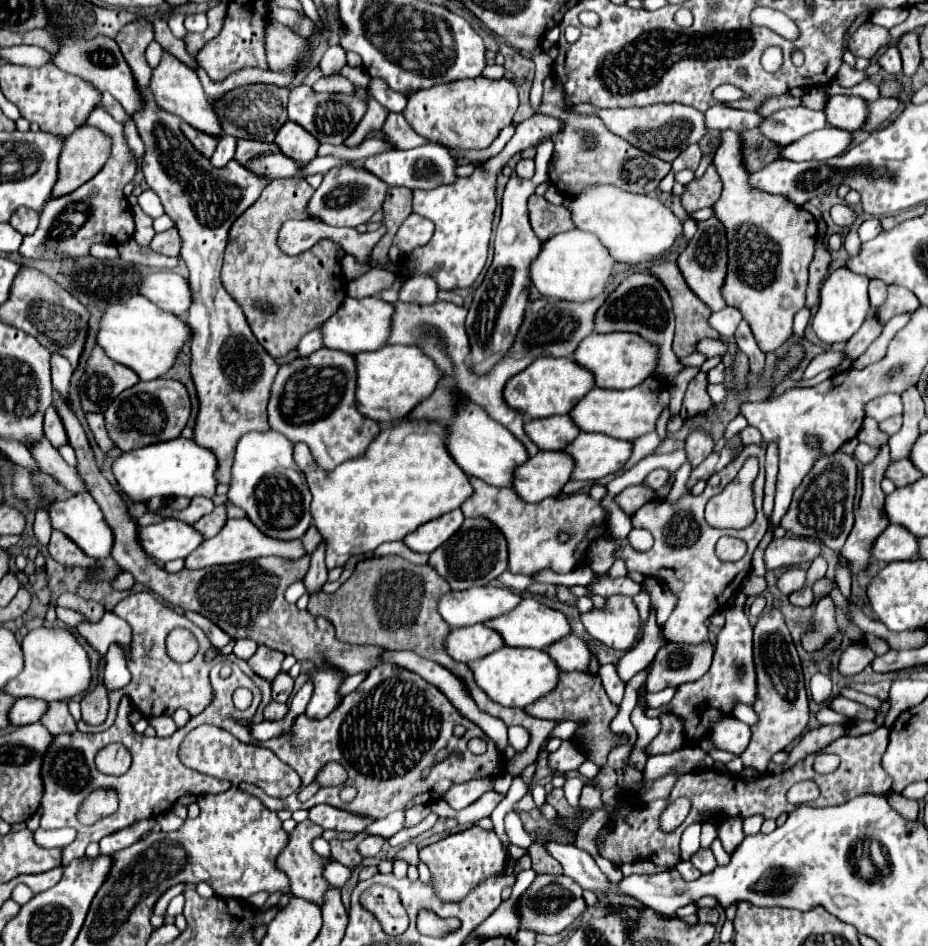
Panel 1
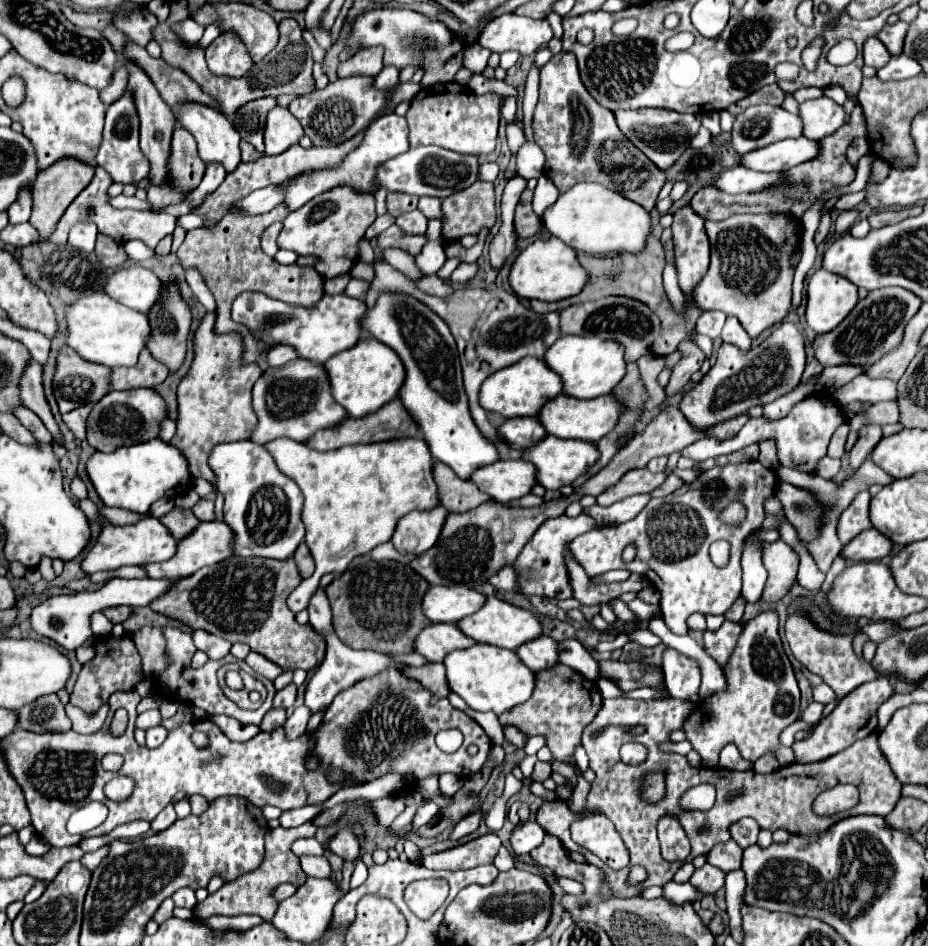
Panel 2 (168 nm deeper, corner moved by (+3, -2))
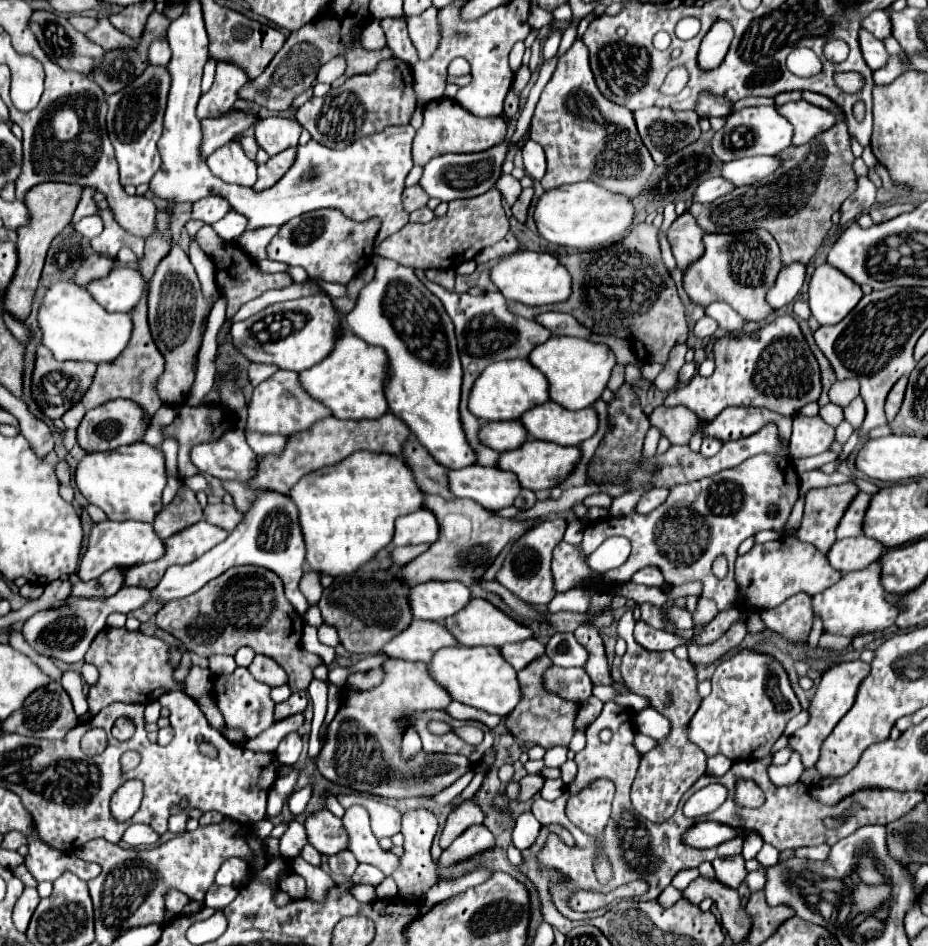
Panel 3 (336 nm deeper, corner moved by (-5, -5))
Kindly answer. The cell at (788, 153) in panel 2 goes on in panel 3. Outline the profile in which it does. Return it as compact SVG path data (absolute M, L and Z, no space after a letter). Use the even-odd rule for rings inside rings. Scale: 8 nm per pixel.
M744 157L744 159L734 159L730 163L724 163L720 177L730 181L734 187L740 185L752 185L760 181L762 177L770 175L774 167L778 167L780 159L778 157Z

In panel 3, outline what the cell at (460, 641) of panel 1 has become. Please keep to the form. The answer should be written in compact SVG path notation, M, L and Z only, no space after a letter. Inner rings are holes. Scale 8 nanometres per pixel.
M414 619L402 633L398 633L382 651L390 657L404 661L424 661L430 663L430 655L440 647L456 645L454 637L446 631L444 623L436 621L418 621Z

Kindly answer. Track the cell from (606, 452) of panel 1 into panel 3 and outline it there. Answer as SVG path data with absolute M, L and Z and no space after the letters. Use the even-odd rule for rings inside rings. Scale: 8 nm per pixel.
M530 439L530 441L522 443L522 447L518 447L518 449L504 451L498 457L496 467L502 471L512 471L516 475L520 487L530 489L530 491L540 491L540 489L552 489L560 481L564 481L564 477L578 463L578 459L580 459L578 447L558 447L556 443L538 443L536 439Z

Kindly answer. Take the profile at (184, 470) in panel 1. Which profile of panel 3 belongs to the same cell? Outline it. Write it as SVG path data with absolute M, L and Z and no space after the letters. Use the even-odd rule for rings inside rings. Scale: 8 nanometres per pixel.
M132 443L106 453L88 453L76 467L76 487L88 499L98 505L108 519L114 521L154 521L154 515L162 509L162 491L166 487L164 453L146 443Z

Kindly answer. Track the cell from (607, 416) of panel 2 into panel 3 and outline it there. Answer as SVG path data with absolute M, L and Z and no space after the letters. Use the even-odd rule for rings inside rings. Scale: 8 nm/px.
M554 401L532 407L520 421L528 431L528 437L558 445L580 445L598 429L598 417L592 407L568 411Z

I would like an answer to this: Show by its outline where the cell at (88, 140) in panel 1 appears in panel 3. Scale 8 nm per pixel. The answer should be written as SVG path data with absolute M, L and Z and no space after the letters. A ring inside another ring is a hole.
M40 183L34 185L26 195L24 195L24 205L28 207L28 215L30 215L30 223L24 227L18 227L18 243L16 243L16 251L18 251L18 267L16 273L10 281L10 285L4 291L4 309L18 321L26 321L30 315L30 307L32 307L32 297L36 291L36 285L40 281L40 273L44 267L44 259L46 259L46 251L54 239L54 235L58 235L70 221L72 221L72 213L74 207L78 205L82 187L74 187L74 185L66 185L66 183Z

